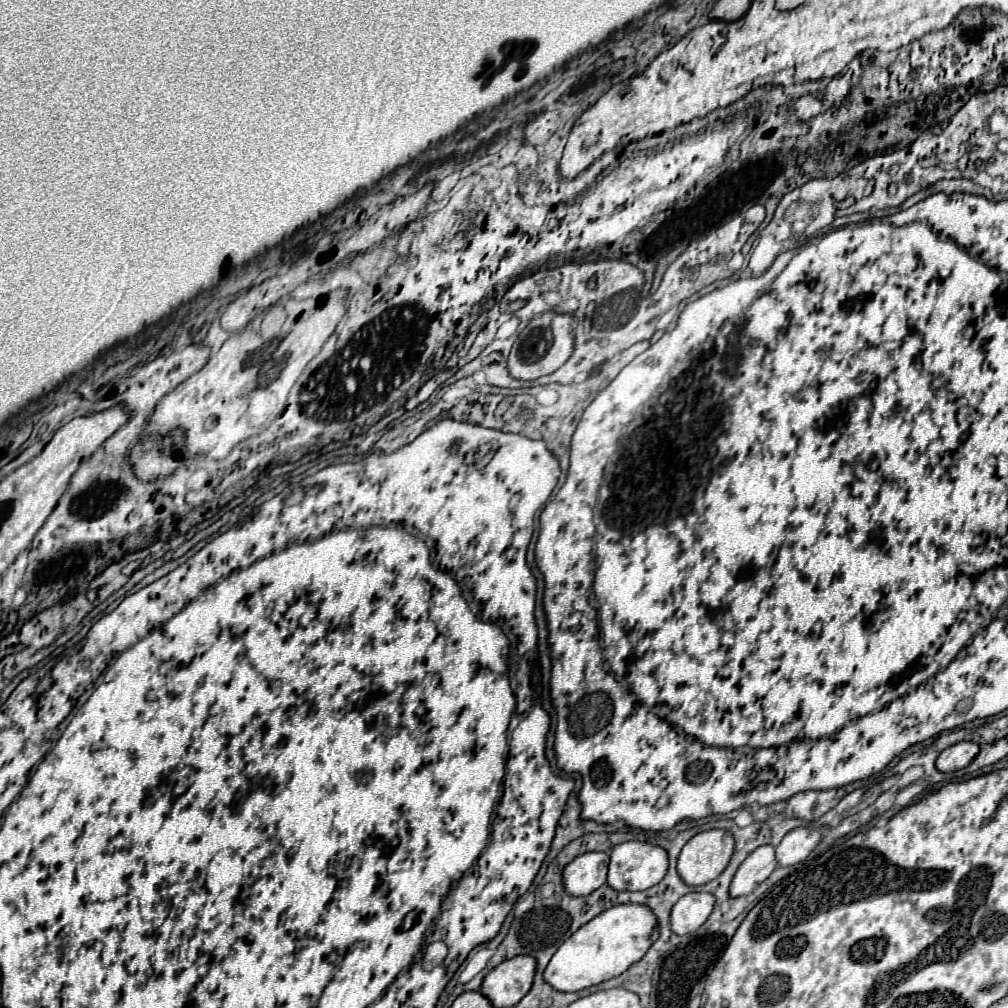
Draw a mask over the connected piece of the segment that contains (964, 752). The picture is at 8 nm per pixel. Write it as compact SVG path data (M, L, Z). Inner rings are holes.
M960 741L948 749L944 749L936 759L936 769L942 773L954 773L958 769L964 769L976 755L980 747L974 741Z

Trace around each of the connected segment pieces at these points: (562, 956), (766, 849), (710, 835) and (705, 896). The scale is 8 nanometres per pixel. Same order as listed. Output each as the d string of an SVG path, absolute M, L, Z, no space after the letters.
M646 905L610 907L582 925L560 945L544 969L544 981L556 991L580 991L584 987L598 985L606 979L622 975L630 965L640 961L656 939L658 923Z
M762 845L754 853L750 853L744 863L738 867L732 883L730 883L730 897L742 897L752 893L762 881L770 877L776 869L776 857L772 845Z
M710 829L694 835L678 857L678 875L686 885L706 885L728 865L734 853L734 839L724 829Z
M688 893L676 901L670 911L670 929L676 935L696 931L712 913L714 897L710 893Z

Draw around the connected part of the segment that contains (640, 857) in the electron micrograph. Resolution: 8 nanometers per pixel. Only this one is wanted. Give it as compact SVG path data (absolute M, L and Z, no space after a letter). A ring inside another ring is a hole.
M626 841L612 849L608 885L614 891L644 891L656 885L668 869L668 855L662 847Z

